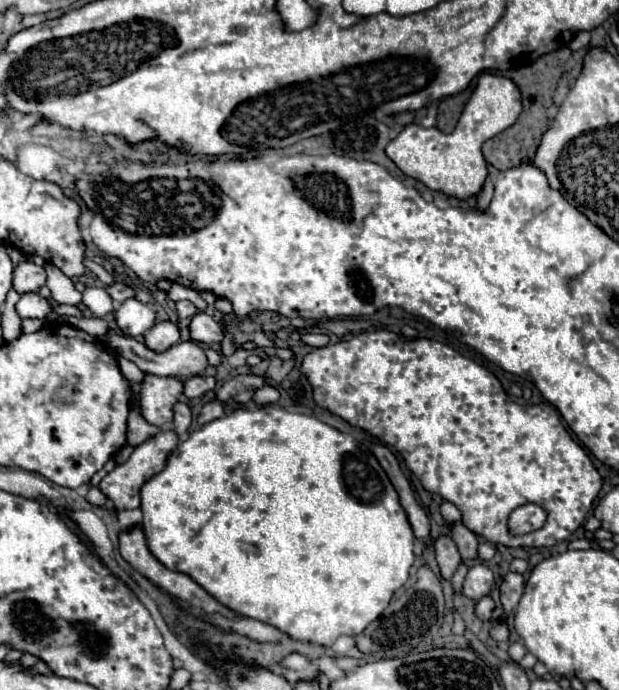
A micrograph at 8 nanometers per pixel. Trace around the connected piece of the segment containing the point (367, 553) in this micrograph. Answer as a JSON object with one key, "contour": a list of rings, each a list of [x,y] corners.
{"contour":[[[249,401],[228,416],[204,424],[200,430],[192,432],[190,438],[168,456],[164,470],[154,474],[140,490],[144,522],[142,530],[148,540],[150,552],[170,570],[188,574],[194,578],[210,596],[228,606],[230,610],[272,624],[284,630],[288,636],[314,642],[320,646],[332,646],[338,636],[358,636],[370,622],[374,622],[390,604],[392,594],[402,588],[408,580],[408,570],[414,564],[414,532],[408,522],[404,508],[400,506],[398,494],[390,484],[386,472],[378,460],[366,452],[350,434],[344,434],[328,424],[324,424],[312,414],[294,412],[278,404],[258,406]]]}

